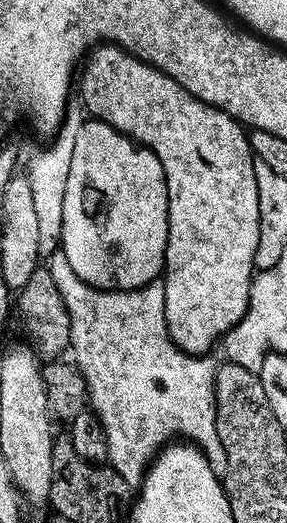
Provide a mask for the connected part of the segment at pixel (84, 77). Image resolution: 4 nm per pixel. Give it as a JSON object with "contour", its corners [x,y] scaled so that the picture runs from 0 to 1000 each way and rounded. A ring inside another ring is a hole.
{"contour":[[[341,86],[321,92],[307,99],[293,128],[275,143],[275,166],[282,159],[275,187],[293,197],[300,214],[352,235],[387,239],[415,254],[429,254],[446,266],[463,268],[467,273],[509,281],[516,289],[533,289],[540,300],[554,300],[554,315],[568,315],[575,346],[589,354],[589,451],[582,453],[582,484],[575,486],[575,516],[568,520],[575,612],[596,652],[617,665],[648,671],[659,679],[711,681],[739,667],[742,654],[753,658],[861,598],[868,554],[889,524],[882,509],[889,468],[902,468],[902,361],[889,354],[889,315],[882,314],[889,298],[882,287],[868,283],[857,245],[791,216],[693,193],[676,182],[652,178],[652,170],[638,170],[638,163],[624,163],[596,147],[582,147],[582,140],[568,140],[526,122],[498,119],[495,113],[477,113],[439,101],[425,90]]]}

